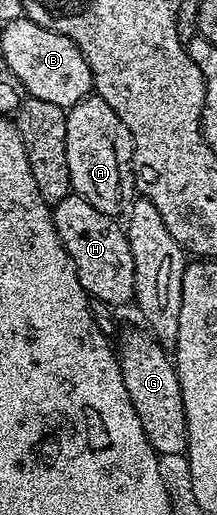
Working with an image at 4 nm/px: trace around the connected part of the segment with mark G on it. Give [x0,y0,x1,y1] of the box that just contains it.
[116,330,188,455]

